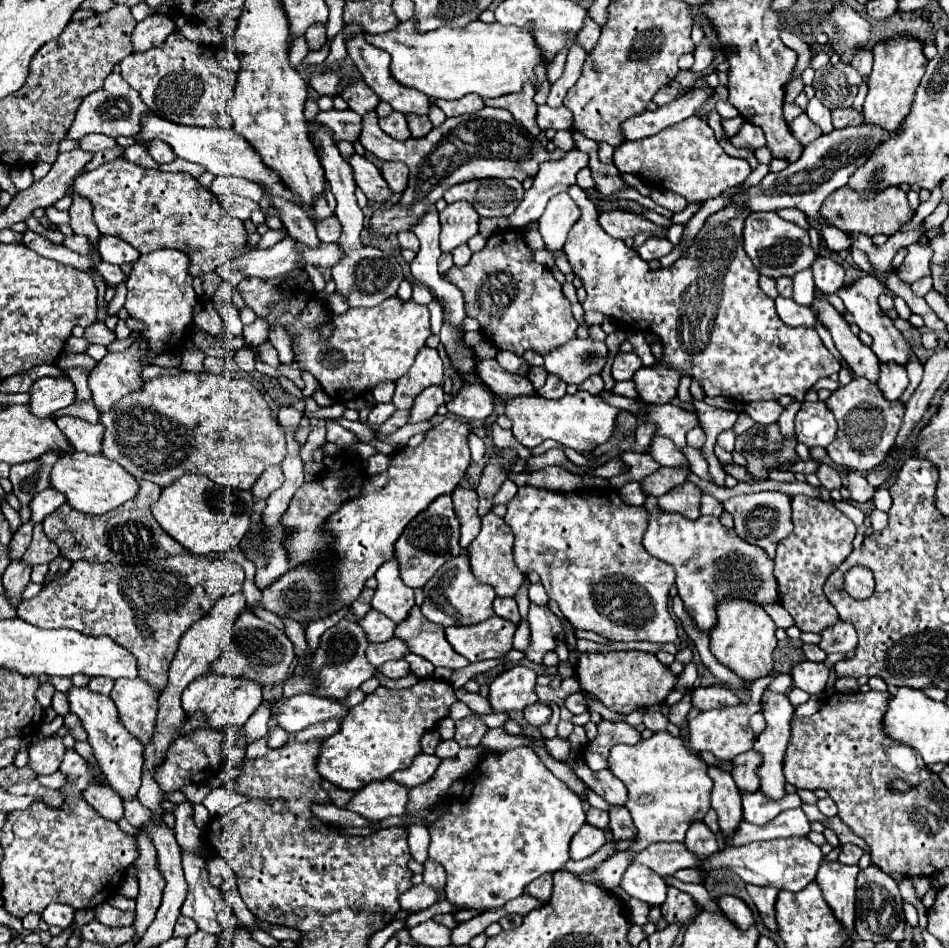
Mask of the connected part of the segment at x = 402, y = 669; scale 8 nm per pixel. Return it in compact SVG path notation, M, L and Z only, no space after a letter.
M389 661L389 663L383 663L377 671L387 679L401 679L409 673L409 663L407 661Z

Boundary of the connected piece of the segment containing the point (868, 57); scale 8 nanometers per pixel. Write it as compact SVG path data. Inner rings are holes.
M871 49L865 51L857 51L857 55L853 55L853 63L851 63L863 77L871 73L871 65L873 65L873 55Z

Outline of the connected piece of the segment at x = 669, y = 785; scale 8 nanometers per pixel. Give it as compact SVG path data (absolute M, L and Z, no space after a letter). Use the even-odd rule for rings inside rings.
M655 733L651 739L641 739L637 745L617 745L611 749L609 757L611 773L623 781L629 791L627 809L637 827L637 841L627 851L613 853L591 873L577 875L585 883L599 883L607 891L613 891L621 883L625 867L633 861L637 851L643 851L651 843L659 841L683 841L691 823L703 821L711 803L711 777L707 775L707 763L695 753L691 753L683 737L673 737L671 733Z

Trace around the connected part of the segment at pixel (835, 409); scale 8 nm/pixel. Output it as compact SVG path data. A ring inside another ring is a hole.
M855 377L849 385L843 385L835 393L831 393L831 397L825 403L835 415L837 425L839 425L837 439L827 447L827 455L831 457L831 461L851 471L861 471L861 473L871 471L873 467L883 463L885 455L895 443L905 407L899 401L889 403L881 395L875 383L869 383L859 377Z

